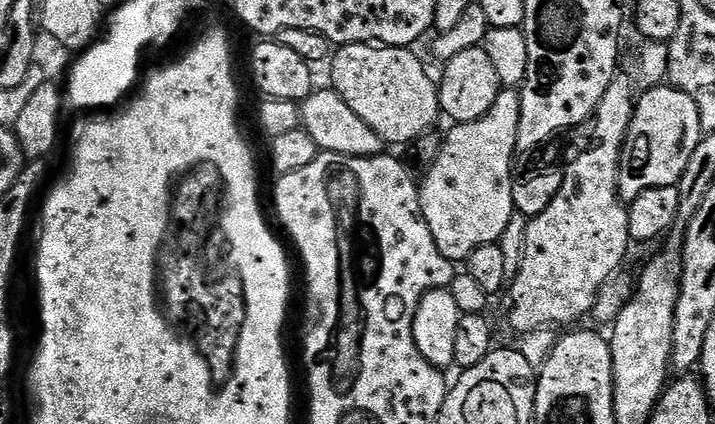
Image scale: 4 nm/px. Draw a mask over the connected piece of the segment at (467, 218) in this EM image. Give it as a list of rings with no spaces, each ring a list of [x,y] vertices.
[[[501,91],[492,109],[482,118],[449,127],[438,158],[427,165],[428,173],[418,184],[420,205],[438,250],[448,260],[467,261],[478,246],[497,243],[506,230],[514,213],[512,159],[518,156],[516,143],[521,118],[519,91]]]

